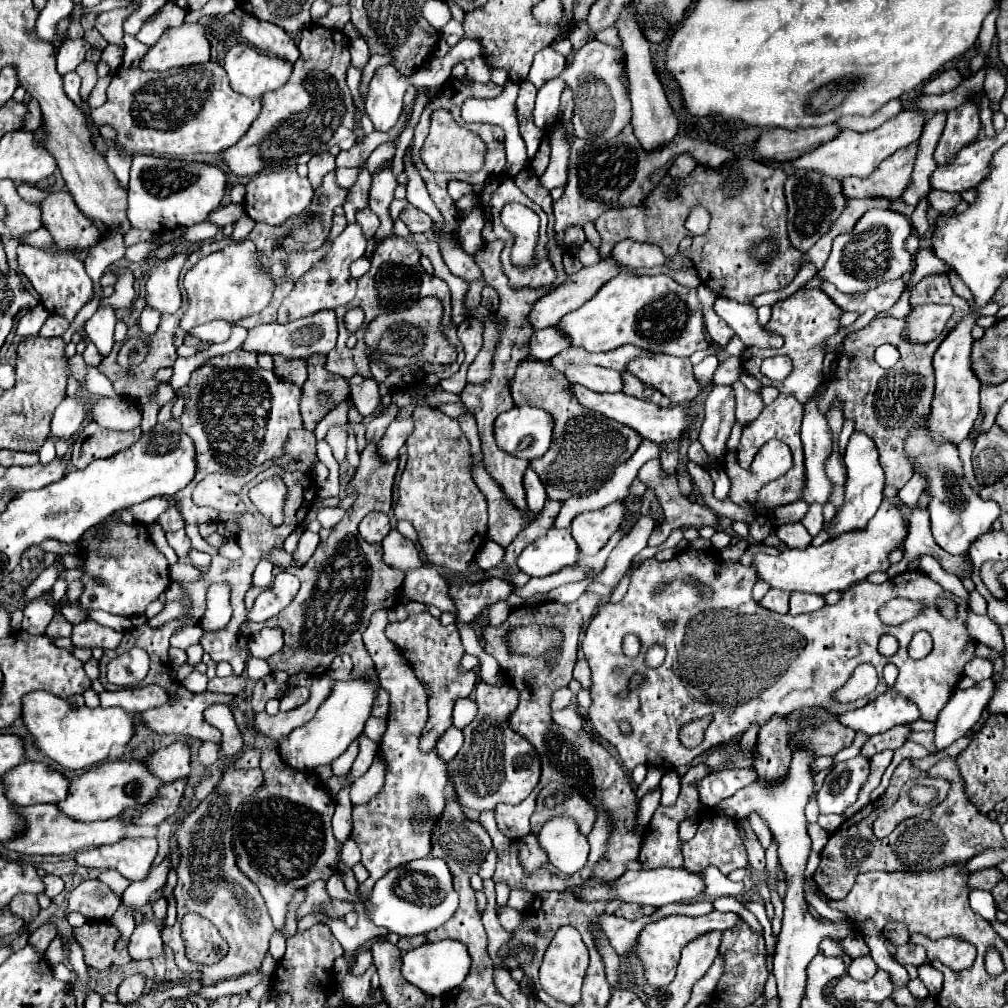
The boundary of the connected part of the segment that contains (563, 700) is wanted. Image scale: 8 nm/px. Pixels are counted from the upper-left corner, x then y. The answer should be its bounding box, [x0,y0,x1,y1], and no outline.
[551,688,573,710]

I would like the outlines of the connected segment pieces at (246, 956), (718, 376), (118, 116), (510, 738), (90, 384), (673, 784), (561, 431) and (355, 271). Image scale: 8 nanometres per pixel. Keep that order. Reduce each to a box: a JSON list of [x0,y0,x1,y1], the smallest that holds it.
[[163,768,275,986],[715,358,739,384],[89,34,261,186],[449,682,541,812],[85,368,119,398],[661,772,679,806],[511,360,641,500],[351,254,371,278]]

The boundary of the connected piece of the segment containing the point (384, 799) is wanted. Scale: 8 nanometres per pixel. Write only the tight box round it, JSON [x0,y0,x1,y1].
[351,610,449,894]

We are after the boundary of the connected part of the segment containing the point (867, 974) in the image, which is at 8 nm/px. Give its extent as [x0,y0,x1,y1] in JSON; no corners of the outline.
[847,954,877,980]

